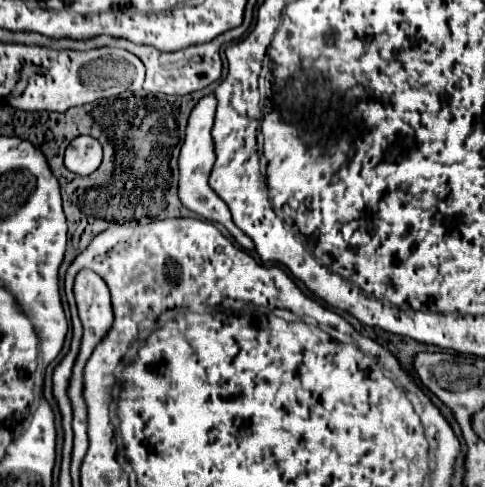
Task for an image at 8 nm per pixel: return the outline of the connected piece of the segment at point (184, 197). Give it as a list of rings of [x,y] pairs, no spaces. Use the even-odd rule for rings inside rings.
[[[210,93],[210,95],[204,95],[196,107],[192,109],[190,113],[190,119],[188,119],[188,127],[186,127],[186,139],[184,139],[184,145],[182,145],[182,151],[180,151],[180,159],[178,159],[178,167],[180,167],[180,181],[178,181],[178,197],[180,201],[190,209],[194,211],[196,215],[212,221],[212,223],[220,223],[224,225],[230,235],[244,247],[244,249],[254,249],[254,243],[252,239],[248,239],[248,235],[244,235],[234,223],[232,223],[232,215],[228,211],[228,207],[220,201],[220,197],[212,191],[212,187],[208,185],[208,177],[210,177],[210,171],[214,167],[214,161],[216,161],[216,153],[214,153],[214,143],[212,143],[212,125],[214,125],[214,111],[216,111],[216,95]]]

